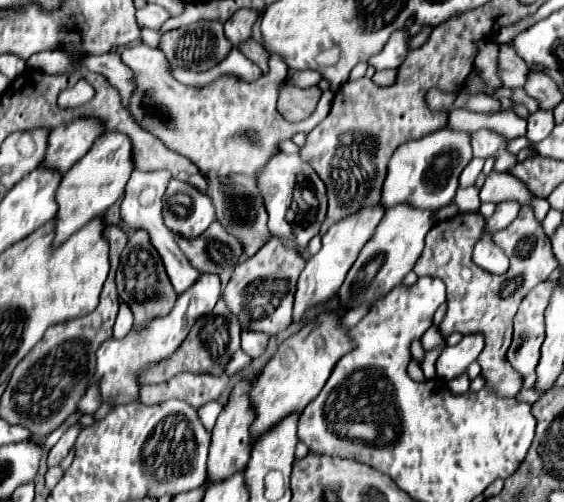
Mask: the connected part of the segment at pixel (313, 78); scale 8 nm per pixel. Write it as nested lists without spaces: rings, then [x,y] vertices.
[[[301,71],[301,73],[289,73],[287,83],[297,85],[297,87],[313,87],[321,81],[321,73],[319,71]]]

